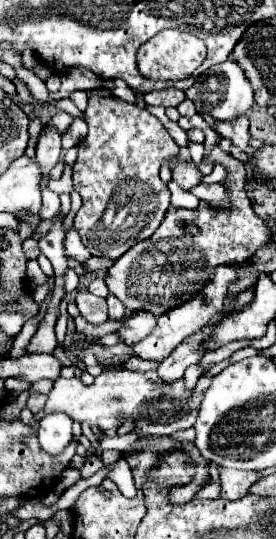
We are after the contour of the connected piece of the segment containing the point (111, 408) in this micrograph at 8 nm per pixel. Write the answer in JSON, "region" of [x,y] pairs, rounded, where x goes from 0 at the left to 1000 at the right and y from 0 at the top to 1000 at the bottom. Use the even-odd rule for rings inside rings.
{"region":[[[384,683],[362,698],[341,701],[333,716],[304,716],[283,701],[210,701],[196,709],[188,731],[174,731],[167,757],[130,772],[130,783],[145,783],[145,772],[167,772],[181,764],[232,764],[261,772],[268,783],[312,783],[333,794],[362,794],[384,809],[420,809],[428,794],[471,779],[486,783],[486,801],[500,809],[587,809],[587,805],[630,805],[645,798],[674,798],[710,779],[717,750],[688,750],[688,738],[703,735],[703,720],[681,724],[667,716],[667,705],[638,705],[623,712],[601,712],[580,705],[572,690],[471,690],[442,683]]]}

